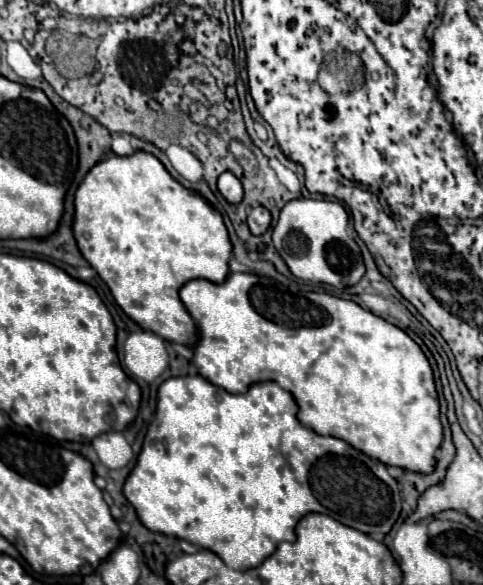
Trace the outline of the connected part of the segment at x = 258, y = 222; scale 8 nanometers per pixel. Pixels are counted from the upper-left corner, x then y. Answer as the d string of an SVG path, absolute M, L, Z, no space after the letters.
M256 207L248 215L248 227L252 235L262 235L270 227L270 213L266 207Z

